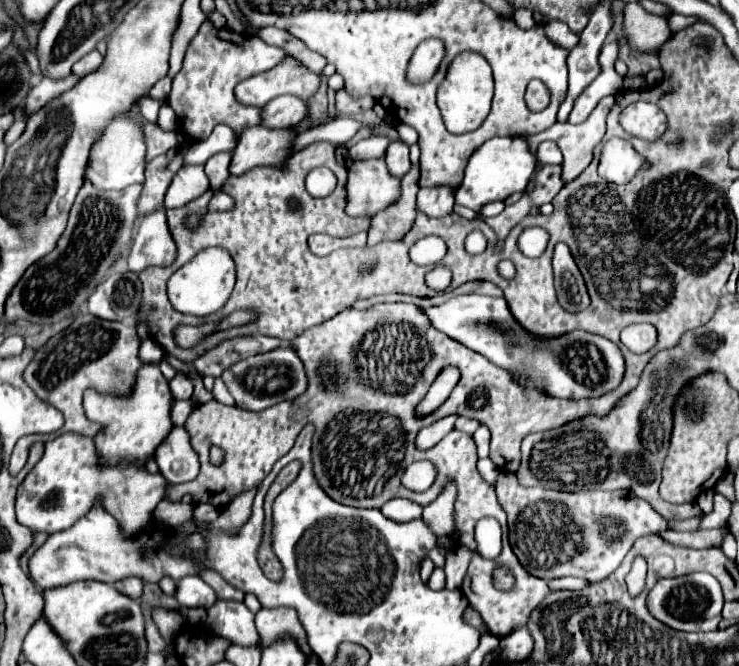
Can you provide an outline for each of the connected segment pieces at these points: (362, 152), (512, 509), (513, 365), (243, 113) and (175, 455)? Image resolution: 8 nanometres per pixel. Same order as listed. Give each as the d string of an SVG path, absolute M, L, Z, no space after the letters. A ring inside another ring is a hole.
M377 134L377 136L369 136L361 142L357 142L355 146L351 146L351 160L353 162L359 162L359 160L367 160L367 158L379 158L385 154L389 146L389 138L383 136L383 134Z
M501 472L495 482L497 500L507 512L509 542L521 566L537 578L551 580L563 576L577 576L589 582L601 582L611 574L633 542L645 534L659 534L669 526L651 504L631 494L631 490L583 490L559 492L549 488L521 486L511 472ZM613 518L623 526L619 540L603 542L603 520Z
M483 294L453 296L441 306L427 308L425 316L439 332L483 354L515 378L525 376L529 382L535 382L535 386L545 388L547 394L557 398L599 396L619 386L623 378L625 362L619 348L611 340L583 330L557 338L539 338L515 320L505 298L491 298Z
M205 20L199 28L199 34L191 40L187 48L183 68L175 76L167 104L175 110L181 128L193 140L205 140L217 124L227 124L239 134L243 128L259 124L261 110L241 106L233 96L235 86L259 72L271 70L283 58L287 58L283 50L265 44L259 36L239 36L227 32L225 38L223 30L215 28L209 20Z
M175 426L157 446L155 460L165 480L173 484L189 482L199 474L199 460L197 454L191 450L189 434L179 426Z

